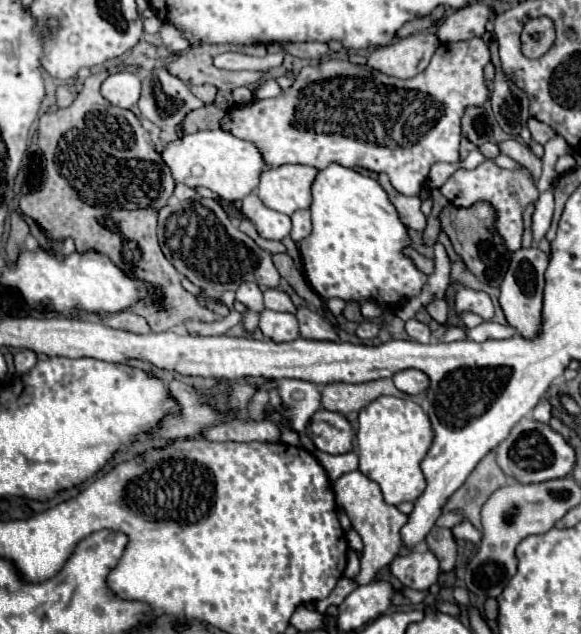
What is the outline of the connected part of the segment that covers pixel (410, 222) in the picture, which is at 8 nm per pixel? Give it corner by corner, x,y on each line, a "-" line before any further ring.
379,174
377,180
379,180
379,184
383,186
383,190
387,192
391,204
397,208
399,220
401,220
407,228
417,230
417,232
423,232
423,230
425,230
425,216
423,216
423,212
421,212
421,200
419,200
417,196
403,196
403,194
399,194
399,192
391,186
387,174

